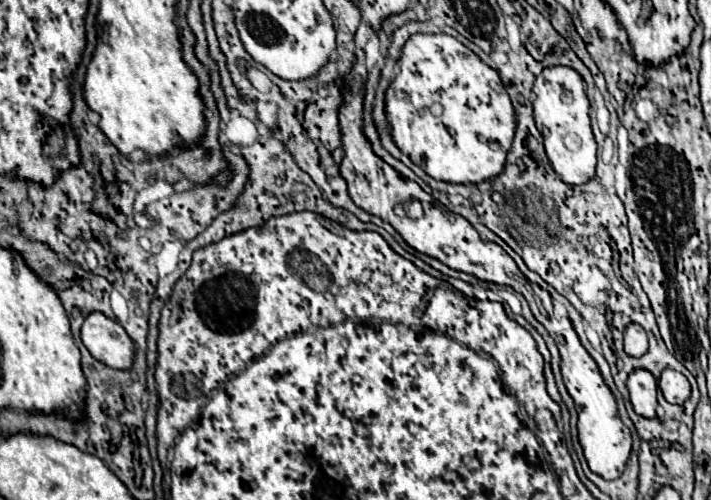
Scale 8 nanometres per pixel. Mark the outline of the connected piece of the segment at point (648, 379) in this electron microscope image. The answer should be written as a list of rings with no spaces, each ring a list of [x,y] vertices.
[[[635,369],[627,377],[627,389],[635,413],[653,419],[657,417],[657,379],[647,369]]]

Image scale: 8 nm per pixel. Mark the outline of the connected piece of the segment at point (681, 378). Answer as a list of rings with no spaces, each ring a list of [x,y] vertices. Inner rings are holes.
[[[663,369],[661,371],[659,389],[661,389],[663,397],[669,403],[675,403],[675,405],[681,405],[691,393],[687,377],[683,373],[679,373],[679,371],[673,371],[673,369]]]

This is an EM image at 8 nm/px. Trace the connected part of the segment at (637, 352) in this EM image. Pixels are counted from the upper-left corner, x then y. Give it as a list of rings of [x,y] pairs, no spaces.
[[[629,323],[625,329],[625,353],[641,357],[647,351],[647,333],[639,323]]]

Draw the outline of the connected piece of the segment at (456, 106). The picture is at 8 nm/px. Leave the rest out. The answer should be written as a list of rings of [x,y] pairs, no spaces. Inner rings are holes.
[[[445,33],[413,35],[403,47],[399,65],[401,73],[393,79],[385,97],[385,115],[397,147],[427,175],[439,181],[467,185],[497,177],[505,167],[505,157],[511,149],[517,127],[517,115],[499,73],[483,63],[461,41]],[[433,105],[441,107],[437,115],[431,109]]]

